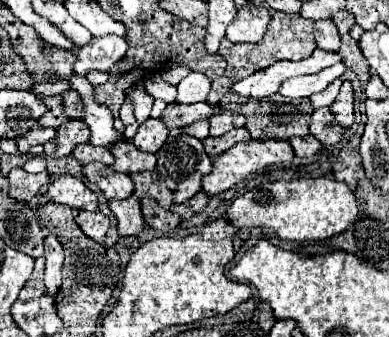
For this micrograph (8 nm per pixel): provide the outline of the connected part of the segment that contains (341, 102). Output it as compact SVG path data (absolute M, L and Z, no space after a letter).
M344 82L342 88L340 88L340 94L338 98L332 102L330 110L336 118L336 122L342 126L342 128L350 128L354 124L354 110L352 110L352 102L354 102L354 90L352 90L352 84L350 82Z

